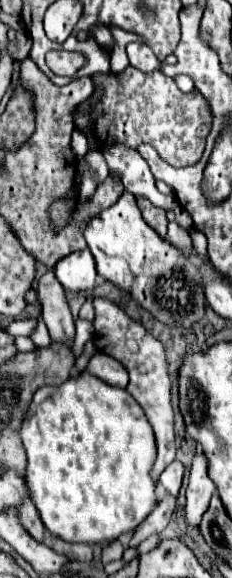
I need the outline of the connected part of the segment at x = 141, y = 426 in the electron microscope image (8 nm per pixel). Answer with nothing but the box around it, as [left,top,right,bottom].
[18,371,156,543]

